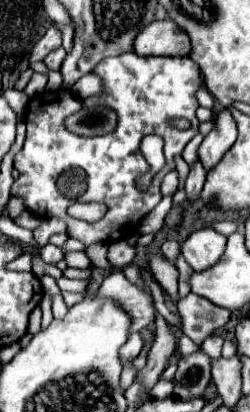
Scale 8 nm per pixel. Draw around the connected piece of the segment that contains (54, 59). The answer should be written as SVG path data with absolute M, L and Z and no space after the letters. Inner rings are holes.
M59 47L59 49L55 49L55 51L51 51L45 59L43 59L43 63L49 67L49 69L59 69L61 67L61 63L63 63L63 59L65 59L65 49L63 47Z

